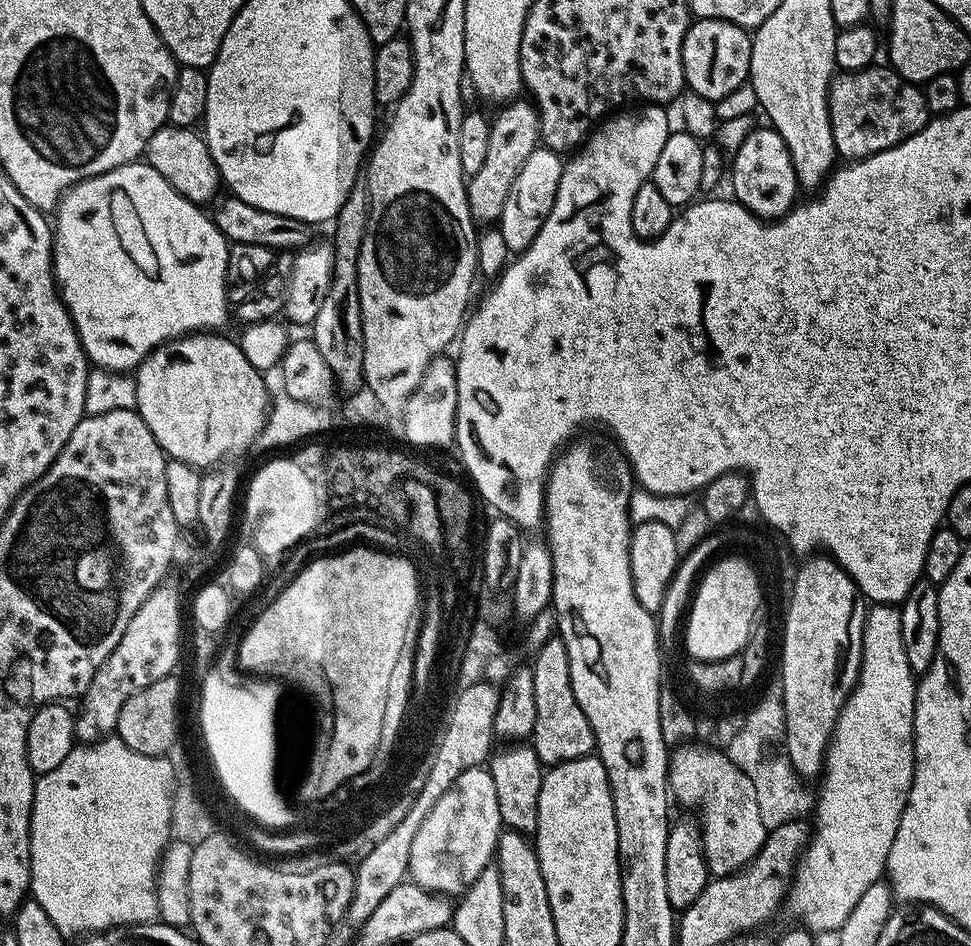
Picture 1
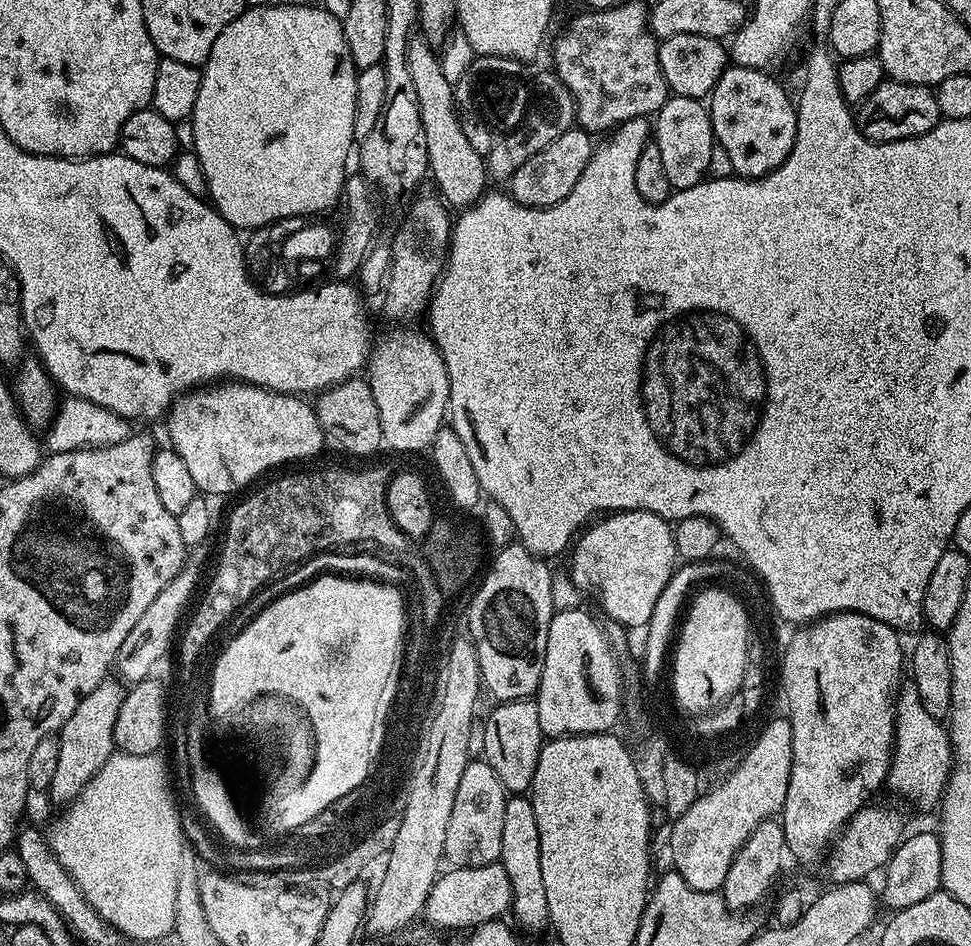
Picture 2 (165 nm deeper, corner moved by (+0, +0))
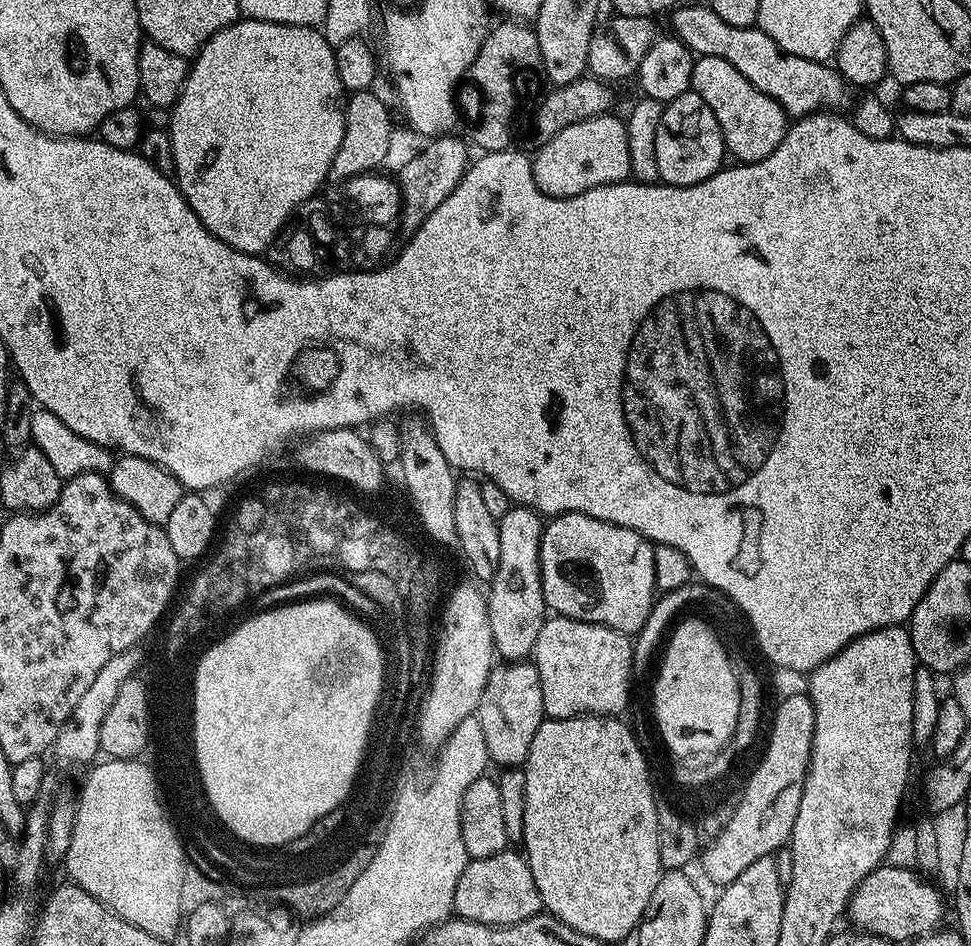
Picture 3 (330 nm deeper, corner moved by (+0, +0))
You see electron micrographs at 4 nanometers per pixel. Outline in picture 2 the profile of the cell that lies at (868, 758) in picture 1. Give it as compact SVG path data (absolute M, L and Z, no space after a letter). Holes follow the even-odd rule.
M901 683L895 698L896 742L892 745L886 788L894 795L901 796L896 797L901 801L909 800L920 808L935 809L944 795L948 775L952 773L952 742L948 739L948 729L941 721L930 718L912 683Z

